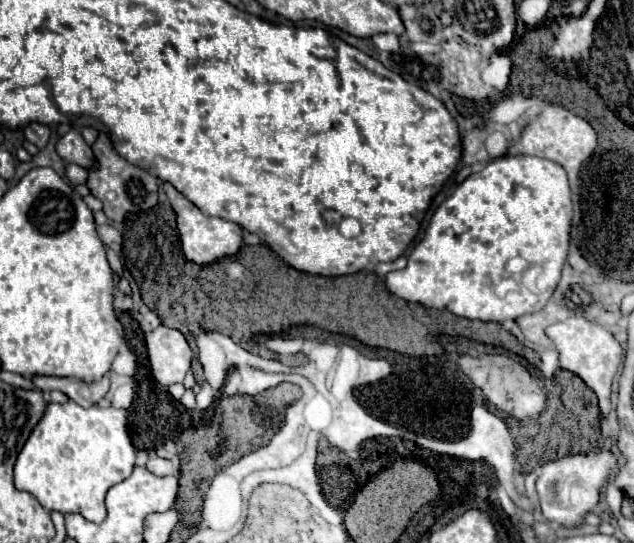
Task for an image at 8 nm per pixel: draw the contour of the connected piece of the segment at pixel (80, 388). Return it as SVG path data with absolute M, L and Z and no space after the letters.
M34 376L34 384L38 388L58 388L60 392L64 392L70 400L74 400L76 404L88 408L92 404L96 404L100 398L106 396L108 392L108 376L104 376L98 382L86 384L74 378L56 378L56 376Z

